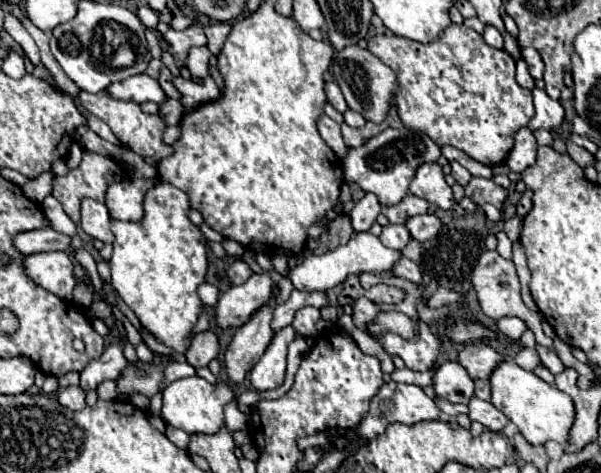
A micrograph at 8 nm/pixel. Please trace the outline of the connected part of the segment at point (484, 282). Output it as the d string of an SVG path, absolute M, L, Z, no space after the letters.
M483 251L475 269L473 269L473 277L471 277L471 283L473 283L473 289L477 293L477 299L479 299L479 305L483 309L483 313L487 317L491 317L493 321L499 321L501 317L507 317L507 315L515 315L515 317L521 317L523 321L527 321L527 325L531 327L531 331L535 333L535 341L543 347L547 347L549 351L555 351L553 347L553 339L549 339L543 329L541 329L541 319L537 313L529 311L523 301L521 301L521 295L519 295L519 279L517 279L517 273L515 273L515 265L513 261L507 261L503 259L497 251Z

